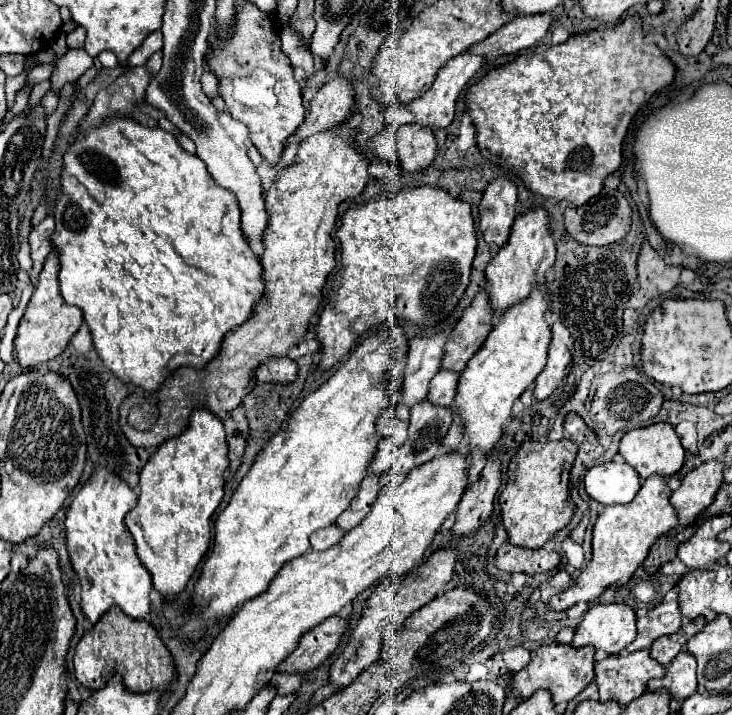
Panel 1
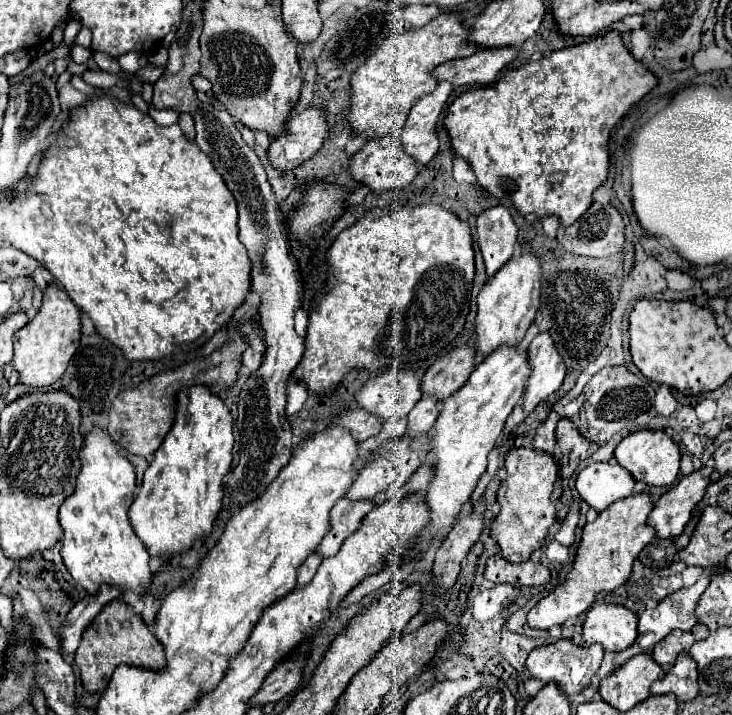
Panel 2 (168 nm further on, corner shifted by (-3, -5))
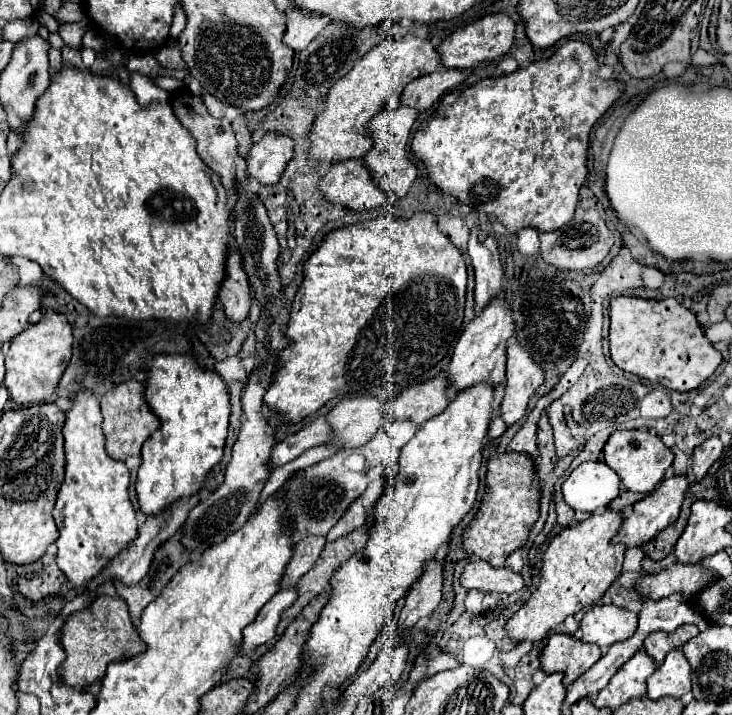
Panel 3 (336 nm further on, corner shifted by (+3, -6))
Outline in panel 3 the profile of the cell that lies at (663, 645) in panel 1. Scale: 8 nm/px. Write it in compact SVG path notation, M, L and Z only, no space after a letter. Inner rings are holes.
M653 632L653 634L645 640L643 648L645 648L645 652L655 660L655 664L661 666L661 662L665 660L665 656L673 650L673 642L671 642L671 638L669 638L667 632Z

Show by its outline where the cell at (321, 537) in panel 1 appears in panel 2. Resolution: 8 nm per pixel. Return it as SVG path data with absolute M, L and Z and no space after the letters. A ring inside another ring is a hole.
M309 555L309 557L305 559L305 563L303 563L303 565L299 567L299 571L297 571L297 589L299 589L299 587L305 587L305 585L313 579L319 563L321 563L321 557L319 557L319 555Z

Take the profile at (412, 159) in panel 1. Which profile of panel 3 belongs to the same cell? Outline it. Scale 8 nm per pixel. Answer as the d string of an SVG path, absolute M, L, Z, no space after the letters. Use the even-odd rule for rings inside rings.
M351 158L349 162L335 164L321 178L319 190L333 204L341 204L351 210L377 208L389 198L389 194L373 182L363 158Z

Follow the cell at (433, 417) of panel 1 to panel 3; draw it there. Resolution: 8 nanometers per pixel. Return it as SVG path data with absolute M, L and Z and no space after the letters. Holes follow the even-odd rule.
M357 498L357 502L353 502L353 506L349 506L349 510L341 516L341 520L337 522L337 526L333 526L333 530L329 530L327 540L335 540L355 528L359 528L365 522L365 506L363 506L363 498Z

